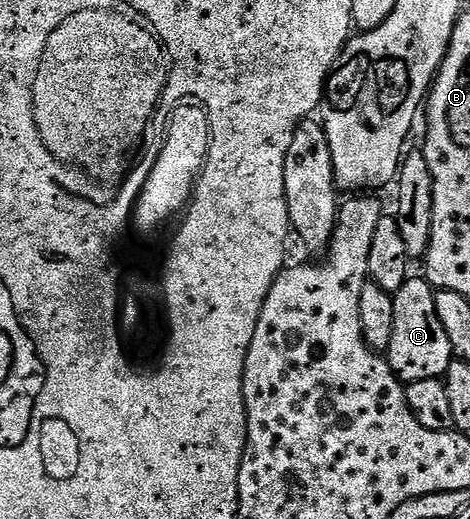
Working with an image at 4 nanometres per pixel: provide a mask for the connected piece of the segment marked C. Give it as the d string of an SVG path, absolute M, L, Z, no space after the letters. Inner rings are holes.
M409 277L392 297L392 340L386 352L392 372L405 384L439 379L454 362L450 337L438 318L436 291L424 277Z

